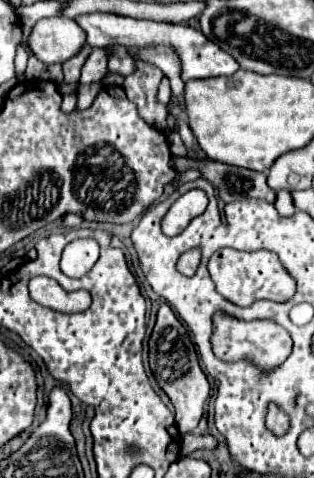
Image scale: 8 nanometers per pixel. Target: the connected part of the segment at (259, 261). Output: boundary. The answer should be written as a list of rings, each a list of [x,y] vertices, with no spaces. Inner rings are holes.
[[[222,249],[222,253],[214,253],[214,257],[210,259],[208,271],[216,285],[216,291],[238,307],[248,307],[258,299],[284,303],[284,301],[292,299],[292,295],[296,293],[294,277],[282,267],[278,257],[270,251],[248,253],[248,251]]]

